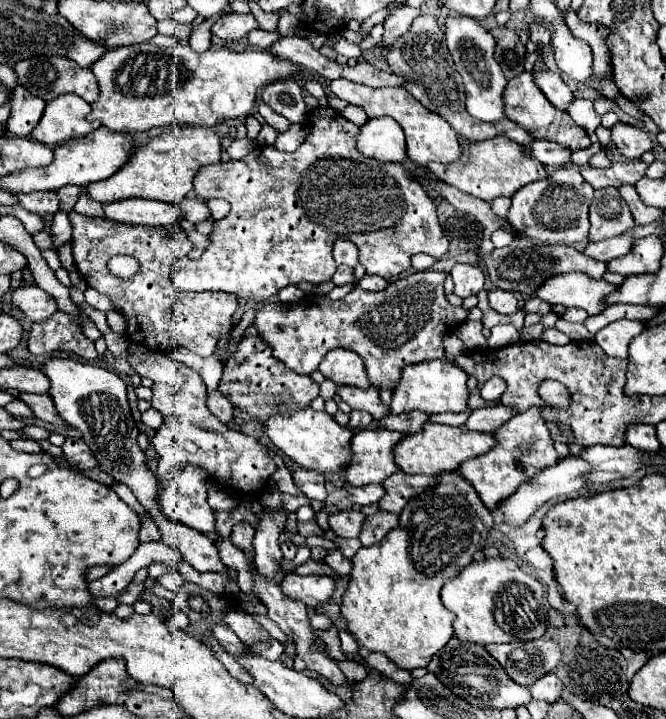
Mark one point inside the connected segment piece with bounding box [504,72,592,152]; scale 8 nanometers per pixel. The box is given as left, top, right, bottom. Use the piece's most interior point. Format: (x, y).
(525, 104)

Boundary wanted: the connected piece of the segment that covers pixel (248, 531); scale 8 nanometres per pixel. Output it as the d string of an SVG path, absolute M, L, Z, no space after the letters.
M238 522L234 528L232 528L232 544L240 550L244 550L246 554L254 550L252 546L252 540L254 540L254 528L248 524L248 522Z

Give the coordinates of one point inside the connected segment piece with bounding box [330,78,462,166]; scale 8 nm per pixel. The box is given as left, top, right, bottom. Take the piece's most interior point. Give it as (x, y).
(428, 137)

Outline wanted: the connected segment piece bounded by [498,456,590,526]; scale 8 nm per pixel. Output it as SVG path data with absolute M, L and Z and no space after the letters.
M566 458L554 466L548 466L546 470L540 470L534 478L530 478L528 482L522 482L522 486L510 494L508 498L504 498L500 504L498 504L498 510L504 514L504 522L510 524L510 526L522 526L542 504L546 504L548 500L556 498L556 496L570 496L572 492L576 490L582 490L586 486L586 478L584 474L590 470L590 466L580 460L580 458Z

